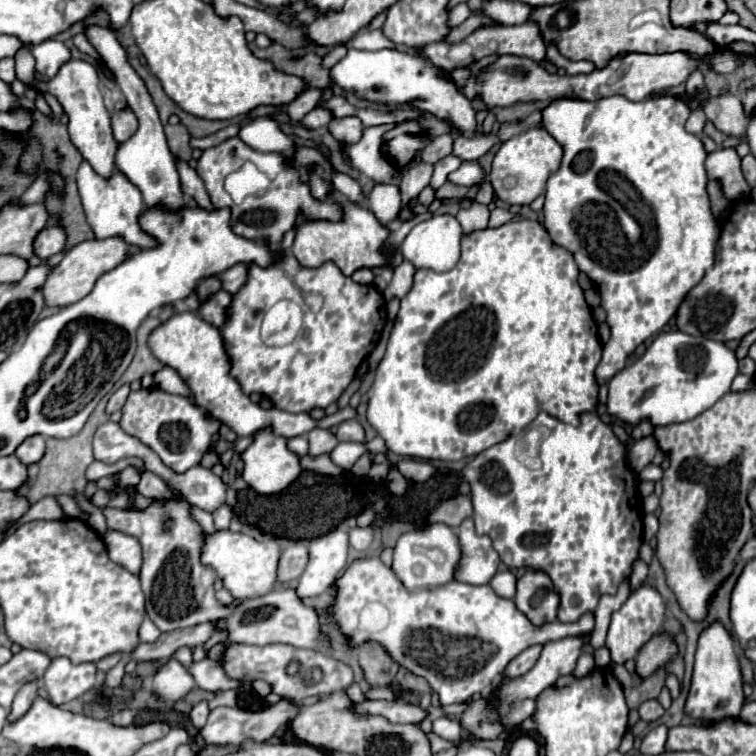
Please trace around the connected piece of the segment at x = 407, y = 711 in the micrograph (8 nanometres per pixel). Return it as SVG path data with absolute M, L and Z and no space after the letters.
M366 699L362 703L354 703L354 713L370 713L382 715L390 723L420 723L426 713L418 705L408 705L404 701L378 701Z

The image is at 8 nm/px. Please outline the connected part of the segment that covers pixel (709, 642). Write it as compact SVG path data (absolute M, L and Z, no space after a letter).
M714 621L710 627L702 631L698 639L692 687L690 687L690 695L686 701L686 713L694 719L708 719L708 721L738 717L744 705L742 685L744 685L742 669L740 669L740 661L736 655L734 637L720 621Z

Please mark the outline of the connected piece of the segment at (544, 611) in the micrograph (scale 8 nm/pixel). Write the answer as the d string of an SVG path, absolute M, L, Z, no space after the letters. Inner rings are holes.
M526 571L518 579L514 603L532 625L546 625L556 619L558 595L554 593L552 581L546 573Z

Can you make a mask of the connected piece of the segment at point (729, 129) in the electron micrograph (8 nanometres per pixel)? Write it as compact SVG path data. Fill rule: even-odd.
M712 97L702 105L706 119L714 123L714 127L726 135L742 137L746 131L746 113L742 109L742 101L738 97Z

